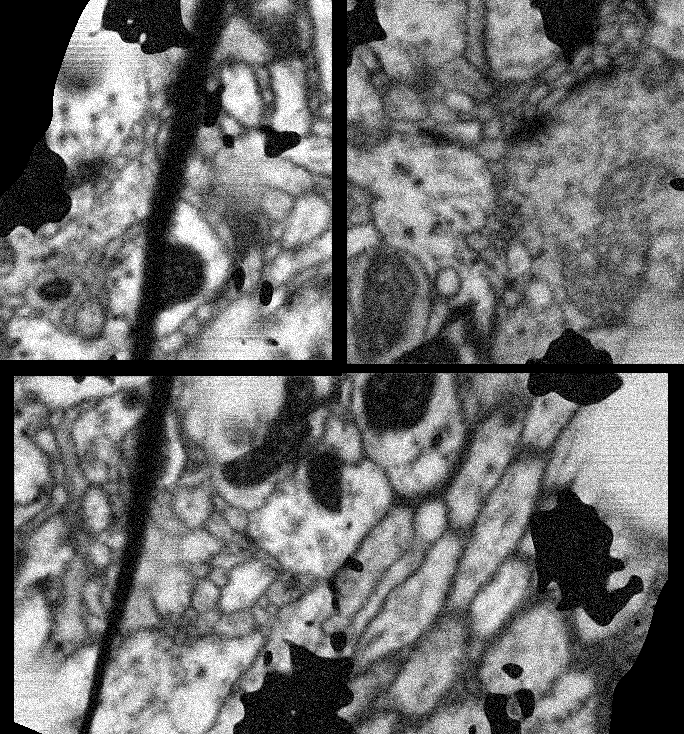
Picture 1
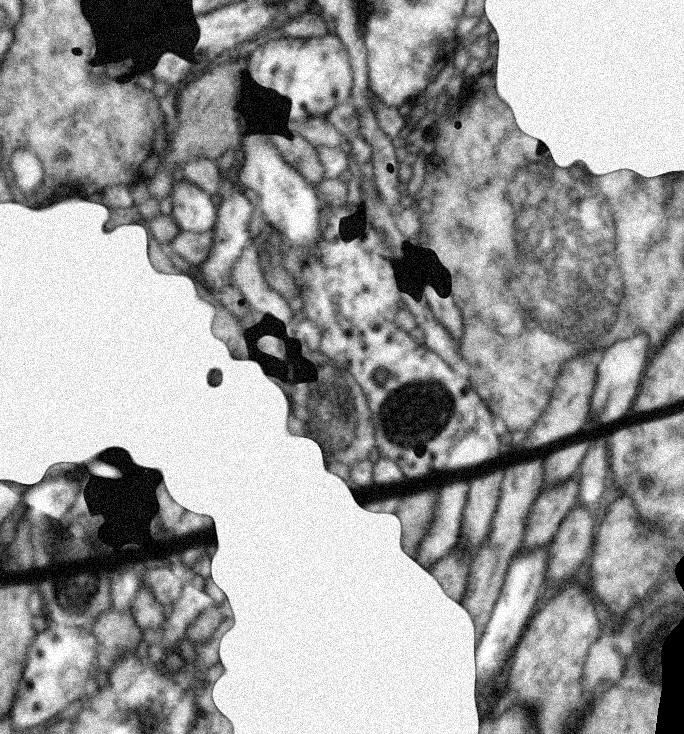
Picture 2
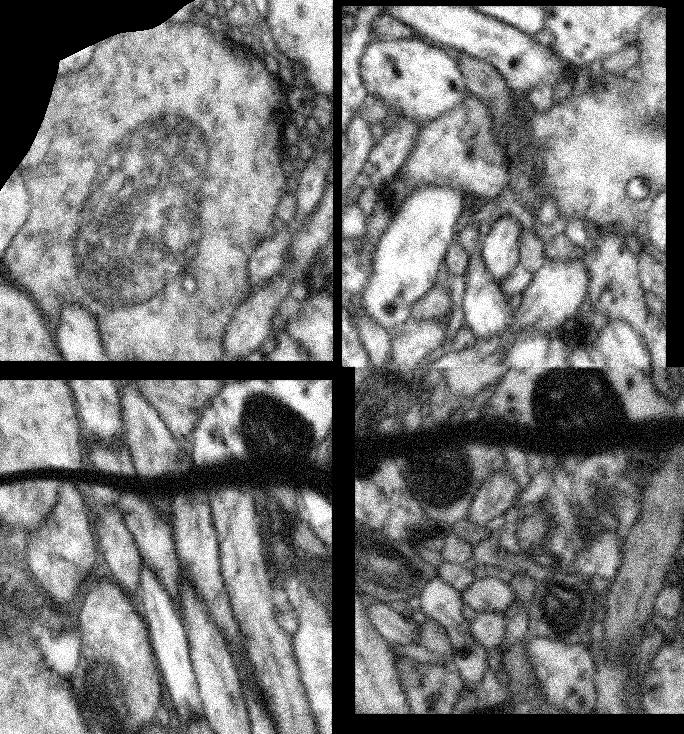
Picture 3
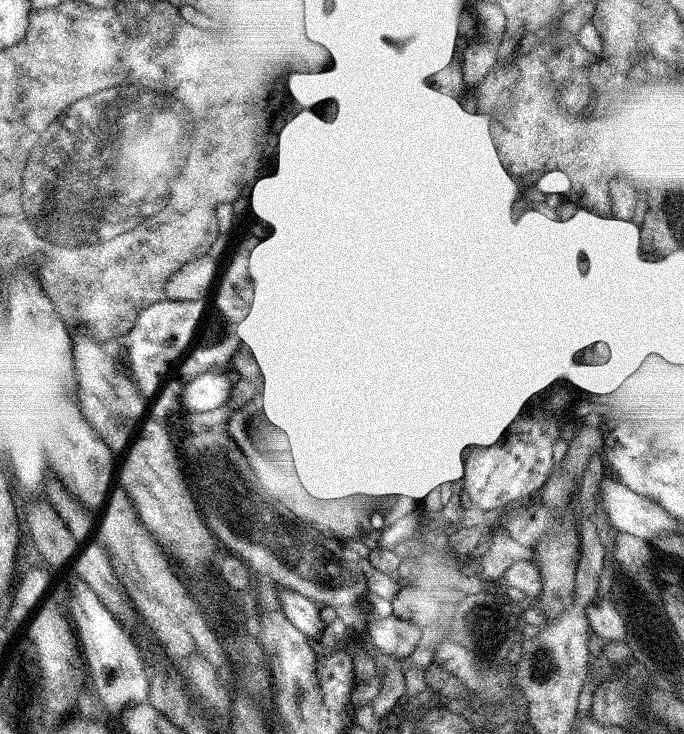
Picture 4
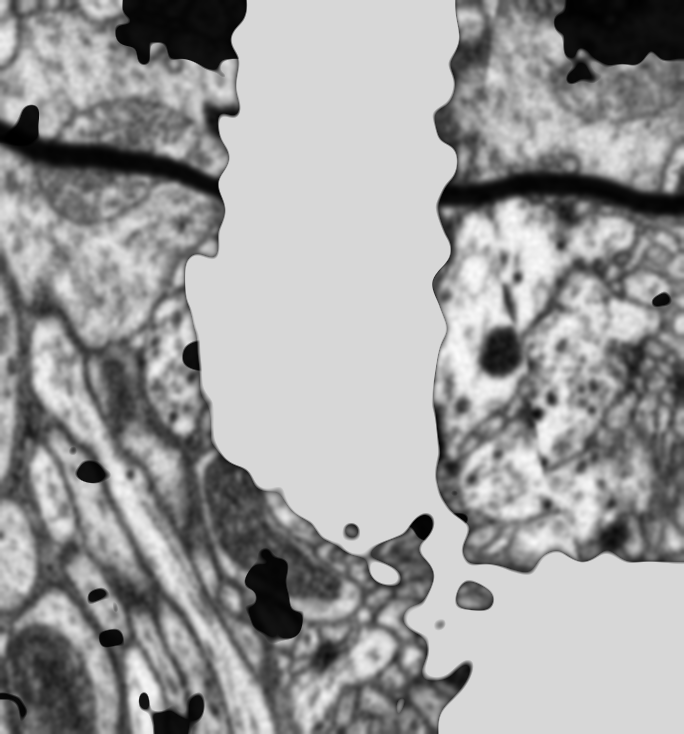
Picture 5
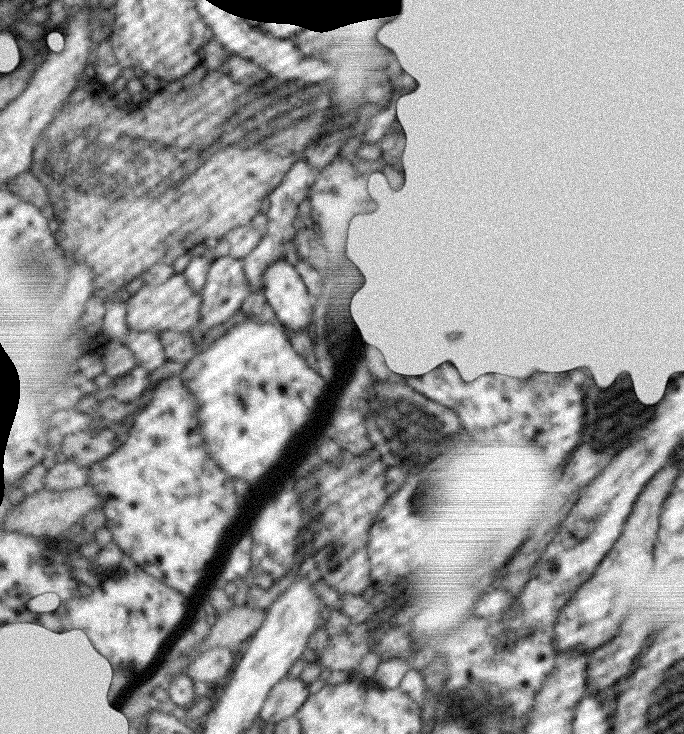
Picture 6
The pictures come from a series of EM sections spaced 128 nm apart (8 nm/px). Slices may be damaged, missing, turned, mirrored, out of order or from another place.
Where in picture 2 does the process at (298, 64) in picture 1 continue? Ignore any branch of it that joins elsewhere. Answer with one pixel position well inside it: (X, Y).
(229, 234)

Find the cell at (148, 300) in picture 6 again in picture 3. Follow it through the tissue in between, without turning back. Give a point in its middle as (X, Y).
(554, 292)

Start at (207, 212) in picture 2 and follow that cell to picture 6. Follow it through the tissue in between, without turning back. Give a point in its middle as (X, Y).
(283, 288)

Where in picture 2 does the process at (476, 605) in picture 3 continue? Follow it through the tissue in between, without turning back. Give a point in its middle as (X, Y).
(166, 587)

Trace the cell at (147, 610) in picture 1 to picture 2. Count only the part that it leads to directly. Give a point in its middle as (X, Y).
(115, 633)

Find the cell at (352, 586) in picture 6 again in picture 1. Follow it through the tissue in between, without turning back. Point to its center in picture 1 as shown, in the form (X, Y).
(301, 400)

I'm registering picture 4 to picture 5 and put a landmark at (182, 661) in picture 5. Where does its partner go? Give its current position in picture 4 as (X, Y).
(170, 635)

